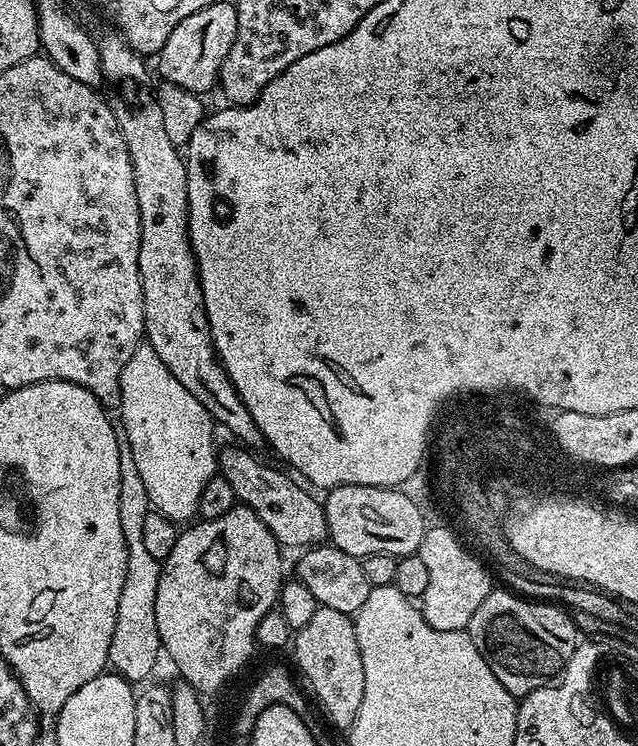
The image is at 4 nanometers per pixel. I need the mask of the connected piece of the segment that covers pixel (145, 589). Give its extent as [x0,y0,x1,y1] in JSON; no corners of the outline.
[108,427,162,682]

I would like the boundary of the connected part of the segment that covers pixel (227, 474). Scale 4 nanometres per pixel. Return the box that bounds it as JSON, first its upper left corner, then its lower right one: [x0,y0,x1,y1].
[218,447,328,550]

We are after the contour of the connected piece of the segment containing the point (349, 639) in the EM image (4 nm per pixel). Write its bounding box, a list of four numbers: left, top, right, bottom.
[295,607,364,729]

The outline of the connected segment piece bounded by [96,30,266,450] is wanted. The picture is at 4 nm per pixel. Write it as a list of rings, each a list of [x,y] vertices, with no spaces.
[[[111,30],[104,37],[96,40],[100,65],[104,75],[106,88],[112,91],[107,97],[112,107],[114,118],[118,122],[118,130],[126,142],[126,150],[130,154],[130,162],[134,170],[134,194],[138,194],[138,214],[140,215],[140,249],[138,250],[138,270],[144,295],[144,334],[146,343],[154,346],[158,358],[166,362],[170,374],[206,406],[213,421],[221,429],[224,428],[232,436],[237,436],[241,445],[252,450],[265,447],[266,441],[261,434],[250,410],[242,402],[234,382],[226,374],[216,347],[210,334],[210,326],[204,309],[200,271],[196,269],[196,255],[192,253],[192,242],[188,237],[188,166],[181,149],[170,142],[170,134],[166,134],[166,122],[162,122],[162,106],[158,99],[158,88],[152,85],[152,76],[148,73],[145,57],[140,56],[124,40],[119,31]]]

